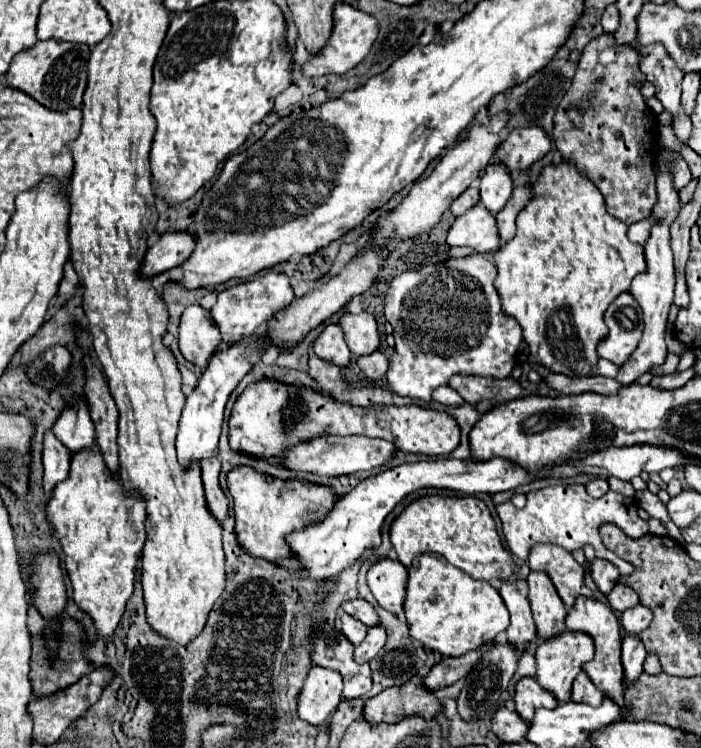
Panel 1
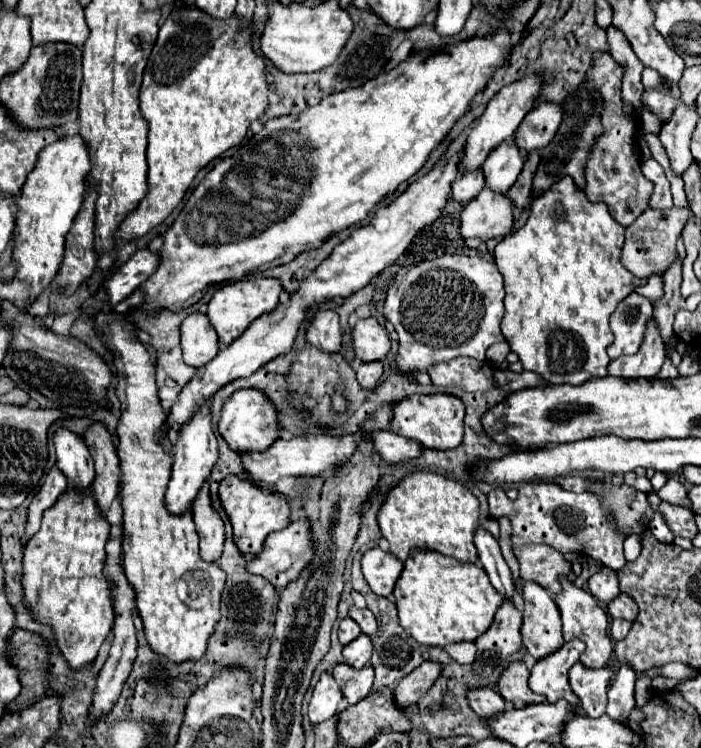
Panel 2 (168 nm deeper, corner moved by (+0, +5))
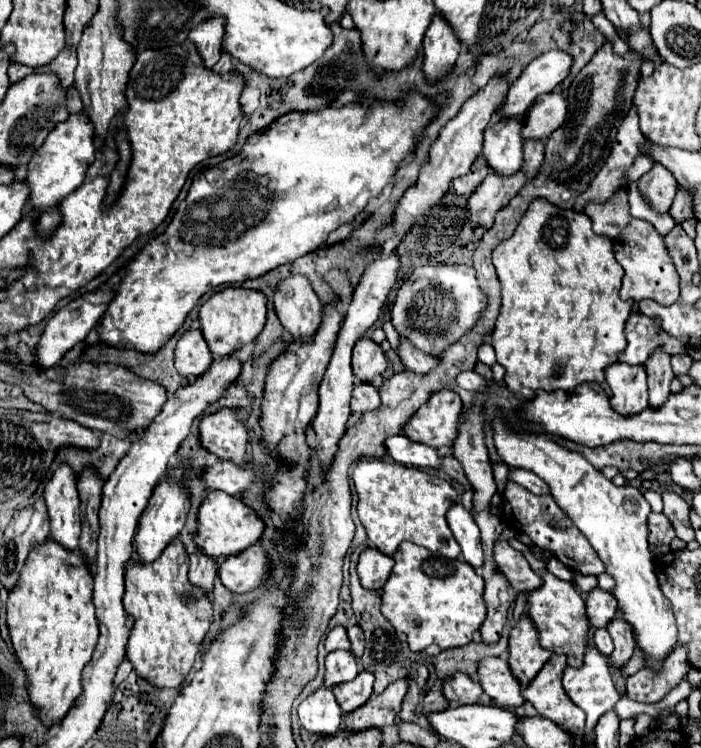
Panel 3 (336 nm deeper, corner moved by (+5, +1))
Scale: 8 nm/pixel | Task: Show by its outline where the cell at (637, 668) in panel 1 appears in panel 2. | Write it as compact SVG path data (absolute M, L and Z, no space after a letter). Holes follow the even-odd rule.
M621 664L609 688L607 714L613 720L627 720L631 708L635 706L635 680L637 674L631 668L631 664Z

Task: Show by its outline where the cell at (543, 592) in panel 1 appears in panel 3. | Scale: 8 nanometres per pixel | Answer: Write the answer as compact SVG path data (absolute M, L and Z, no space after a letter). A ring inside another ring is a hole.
M522 614L520 622L510 632L508 652L510 652L508 658L510 672L520 684L530 684L532 678L552 656L552 652L546 652L538 644L538 632L534 632L534 624L526 620L526 614Z

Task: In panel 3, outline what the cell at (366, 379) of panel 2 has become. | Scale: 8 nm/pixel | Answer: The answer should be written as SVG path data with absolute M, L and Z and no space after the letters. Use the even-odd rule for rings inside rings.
M358 384L352 392L352 402L350 402L350 408L352 412L356 414L364 414L368 410L374 410L378 408L380 404L380 396L378 396L378 390L372 386L372 384Z

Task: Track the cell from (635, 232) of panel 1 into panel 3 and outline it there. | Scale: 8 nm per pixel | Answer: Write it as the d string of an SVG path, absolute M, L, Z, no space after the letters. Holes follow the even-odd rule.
M630 220L628 226L614 240L614 258L624 268L620 298L640 302L644 298L654 300L662 306L674 304L678 300L678 272L674 264L670 264L670 256L664 246L664 238L654 230L654 226L646 220Z

